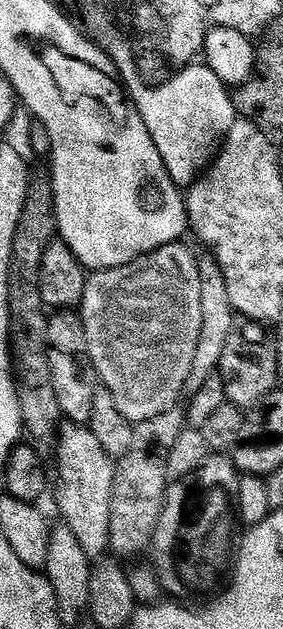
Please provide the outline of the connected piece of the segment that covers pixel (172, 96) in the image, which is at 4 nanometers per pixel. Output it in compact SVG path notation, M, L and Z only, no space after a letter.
M204 63L183 66L158 88L141 83L133 64L128 65L127 74L120 80L131 106L152 135L169 177L178 188L190 188L211 164L219 142L238 120L229 88Z

